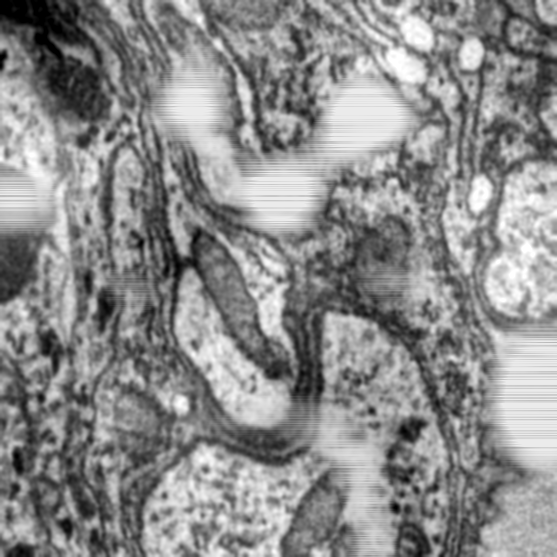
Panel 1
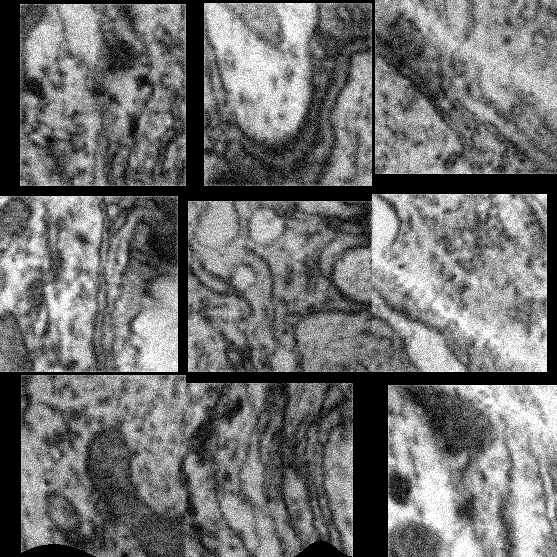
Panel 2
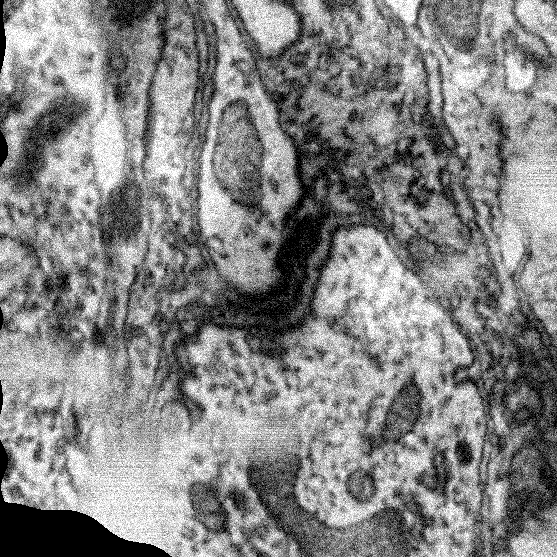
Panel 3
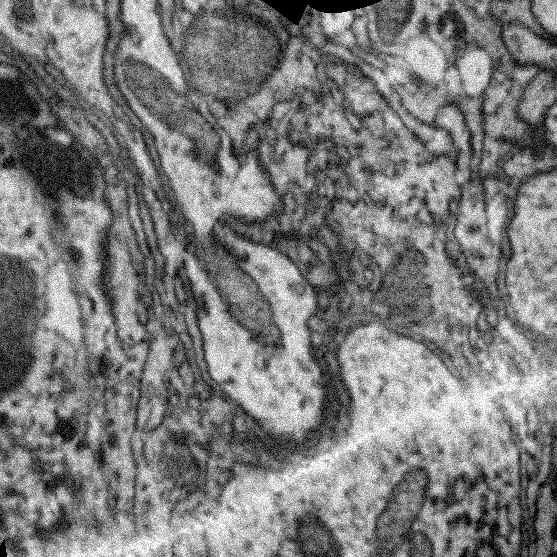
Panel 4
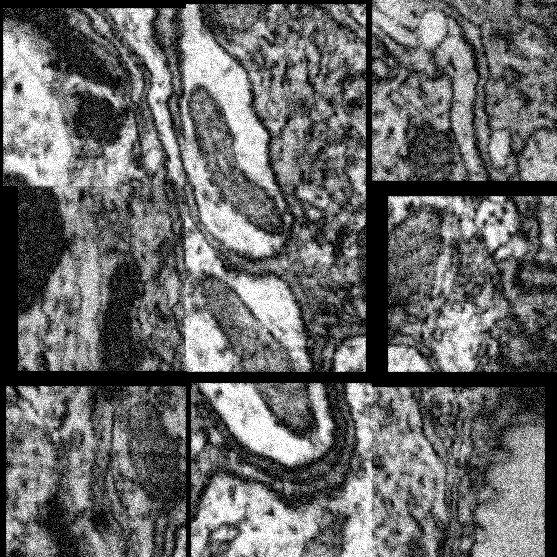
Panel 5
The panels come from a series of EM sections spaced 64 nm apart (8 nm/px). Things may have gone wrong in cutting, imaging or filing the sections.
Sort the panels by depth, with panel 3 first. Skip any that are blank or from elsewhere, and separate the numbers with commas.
3, 2, 4, 1, 5

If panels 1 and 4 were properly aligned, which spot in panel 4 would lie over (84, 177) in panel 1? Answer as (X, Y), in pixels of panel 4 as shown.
(87, 258)

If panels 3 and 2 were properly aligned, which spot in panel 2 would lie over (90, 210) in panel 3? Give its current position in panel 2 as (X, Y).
(71, 83)

